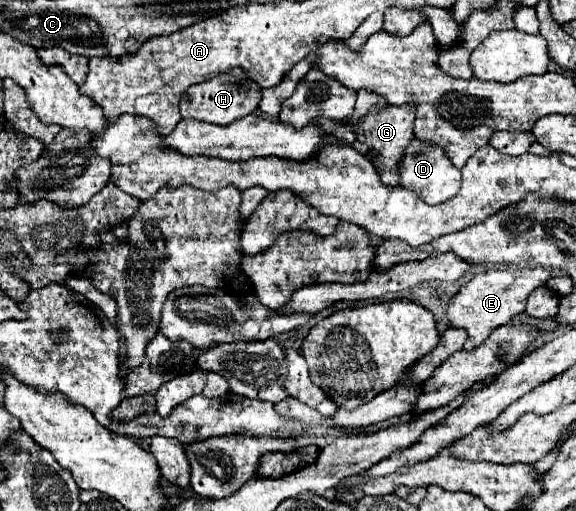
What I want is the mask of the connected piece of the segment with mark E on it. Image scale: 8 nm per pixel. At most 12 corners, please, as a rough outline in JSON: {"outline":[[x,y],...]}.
{"outline":[[551,268],[475,274],[449,304],[465,350],[525,312]]}

